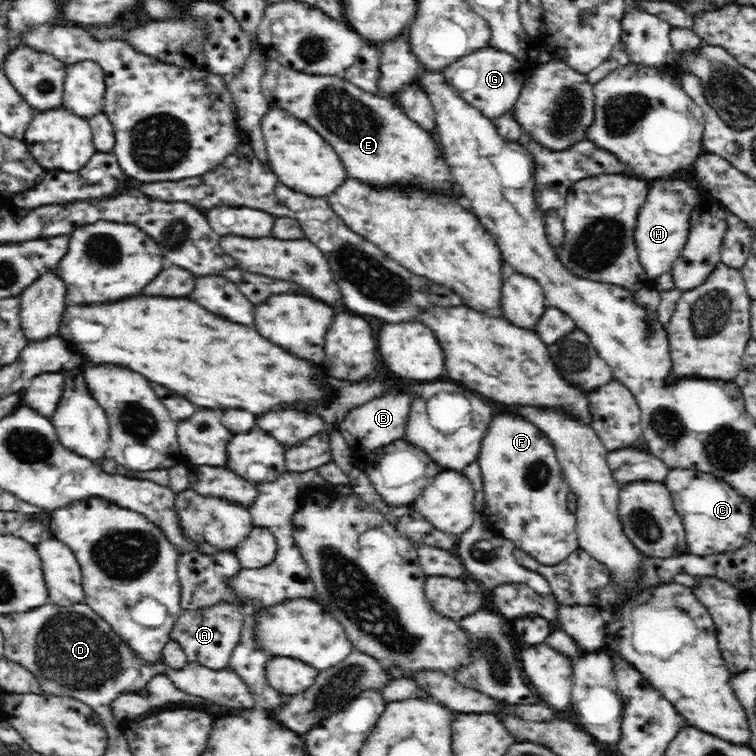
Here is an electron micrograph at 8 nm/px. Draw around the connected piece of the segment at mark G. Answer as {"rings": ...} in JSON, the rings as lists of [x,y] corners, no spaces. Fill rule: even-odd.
{"rings":[[[482,48],[478,52],[460,57],[456,62],[441,70],[443,81],[455,96],[477,108],[486,118],[495,119],[497,116],[512,110],[520,90],[522,90],[523,65],[516,59],[495,48]]]}

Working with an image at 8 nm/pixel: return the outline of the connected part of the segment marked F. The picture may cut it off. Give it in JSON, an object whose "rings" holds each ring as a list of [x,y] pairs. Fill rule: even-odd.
{"rings":[[[518,414],[496,416],[488,430],[488,436],[484,438],[484,446],[476,461],[482,469],[482,483],[486,490],[486,502],[482,514],[487,517],[496,532],[514,542],[518,549],[526,551],[538,562],[548,566],[560,564],[579,547],[576,532],[577,518],[568,510],[566,501],[571,490],[556,455],[554,441],[548,433],[532,420]]]}

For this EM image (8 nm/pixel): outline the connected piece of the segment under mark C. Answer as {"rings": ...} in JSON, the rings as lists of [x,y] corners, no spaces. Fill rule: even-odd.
{"rings":[[[672,468],[664,484],[668,487],[676,512],[682,519],[685,530],[685,549],[689,554],[709,555],[743,545],[747,530],[753,526],[753,515],[750,510],[754,506],[748,508],[744,500],[736,494],[736,489],[732,490],[726,481],[714,478],[712,474]]]}

